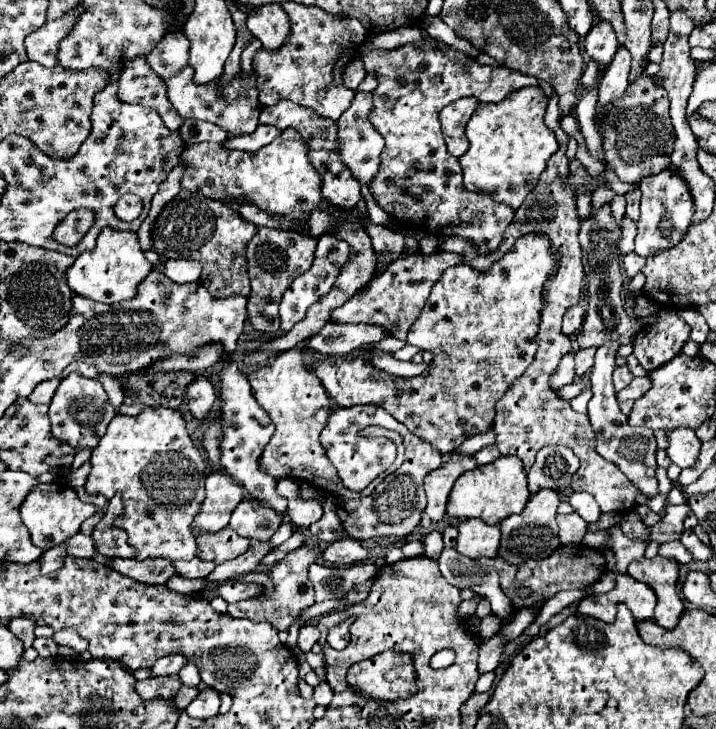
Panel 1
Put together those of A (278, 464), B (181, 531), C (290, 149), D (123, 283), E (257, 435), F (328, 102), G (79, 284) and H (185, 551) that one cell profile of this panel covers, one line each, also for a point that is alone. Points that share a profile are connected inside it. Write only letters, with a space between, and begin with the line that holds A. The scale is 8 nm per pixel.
A
B H
C
D G
E
F

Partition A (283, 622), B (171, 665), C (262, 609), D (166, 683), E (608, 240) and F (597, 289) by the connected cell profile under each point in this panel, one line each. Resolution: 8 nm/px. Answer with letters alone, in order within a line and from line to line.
A C
B
D
E F

